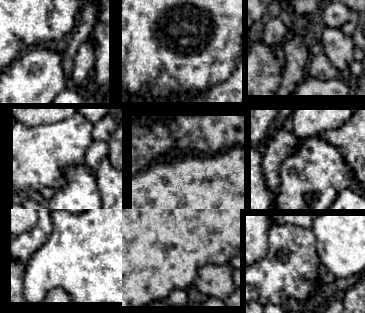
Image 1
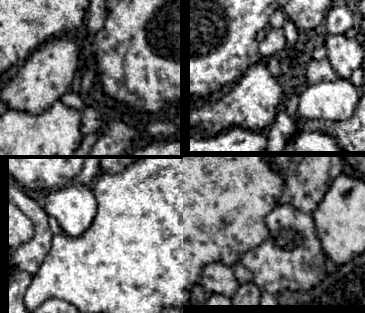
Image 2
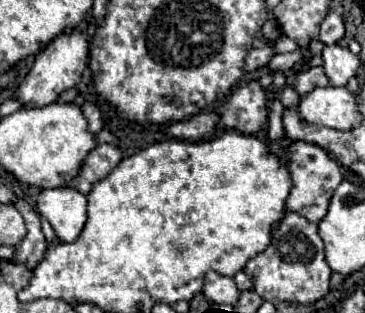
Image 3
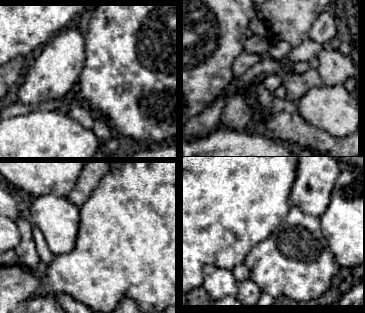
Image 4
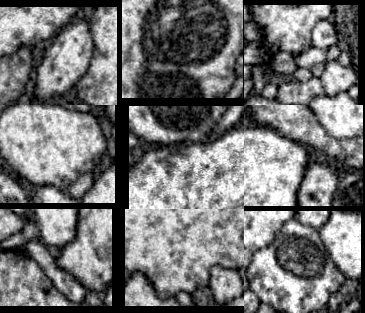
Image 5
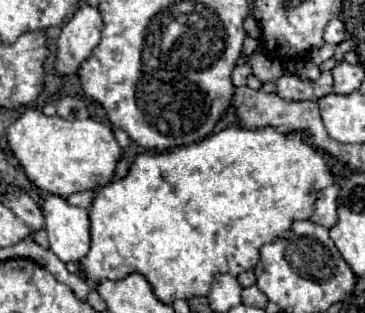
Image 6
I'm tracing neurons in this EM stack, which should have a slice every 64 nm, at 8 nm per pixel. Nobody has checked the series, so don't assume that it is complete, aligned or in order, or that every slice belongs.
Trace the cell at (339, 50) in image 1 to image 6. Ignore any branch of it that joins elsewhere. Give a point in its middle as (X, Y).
(348, 77)

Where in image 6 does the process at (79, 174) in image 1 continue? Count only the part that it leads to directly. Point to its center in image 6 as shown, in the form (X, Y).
(68, 228)

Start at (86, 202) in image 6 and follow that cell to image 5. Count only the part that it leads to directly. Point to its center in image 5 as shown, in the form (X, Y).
(76, 191)

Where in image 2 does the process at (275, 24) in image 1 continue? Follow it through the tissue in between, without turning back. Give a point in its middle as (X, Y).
(276, 41)

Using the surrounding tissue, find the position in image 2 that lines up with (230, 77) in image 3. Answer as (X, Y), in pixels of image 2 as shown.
(237, 71)

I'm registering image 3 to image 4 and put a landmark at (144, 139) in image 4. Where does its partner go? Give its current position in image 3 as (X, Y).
(151, 134)

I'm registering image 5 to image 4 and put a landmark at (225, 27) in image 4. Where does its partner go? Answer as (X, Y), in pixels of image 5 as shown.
(231, 21)

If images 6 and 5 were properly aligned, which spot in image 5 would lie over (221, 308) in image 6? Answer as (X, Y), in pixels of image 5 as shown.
(224, 300)

